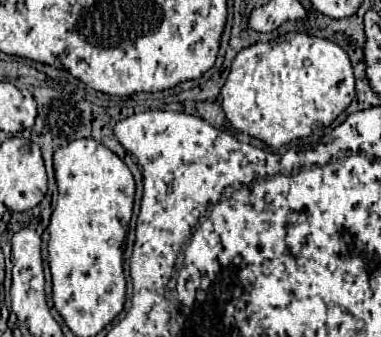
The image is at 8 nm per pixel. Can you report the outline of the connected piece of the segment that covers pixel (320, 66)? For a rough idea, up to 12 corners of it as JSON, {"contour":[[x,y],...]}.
{"contour":[[307,33],[241,49],[233,127],[275,149],[353,97],[349,55]]}

